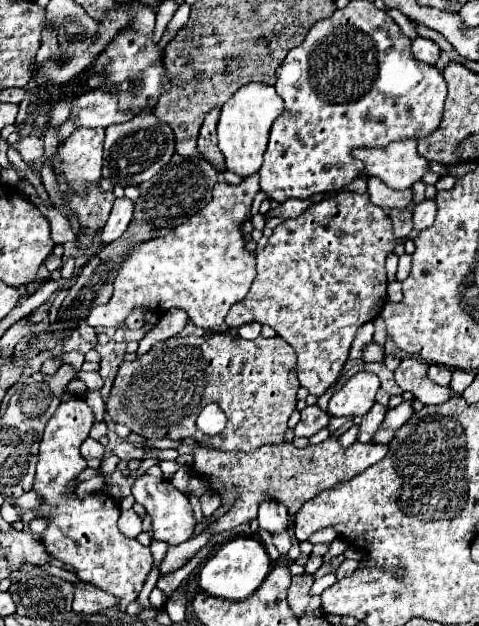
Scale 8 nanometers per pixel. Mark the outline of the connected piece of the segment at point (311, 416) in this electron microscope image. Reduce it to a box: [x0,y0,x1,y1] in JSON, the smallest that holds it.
[295,406,329,438]

